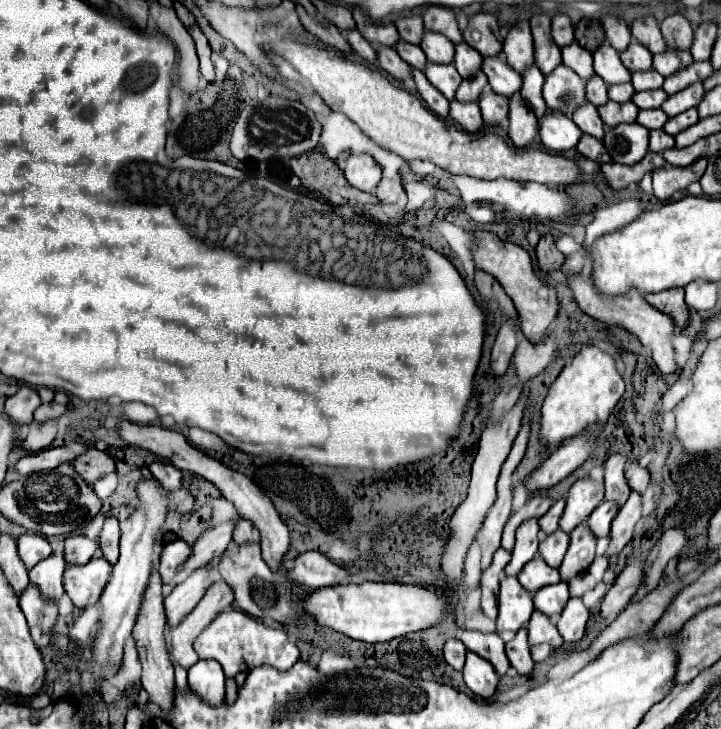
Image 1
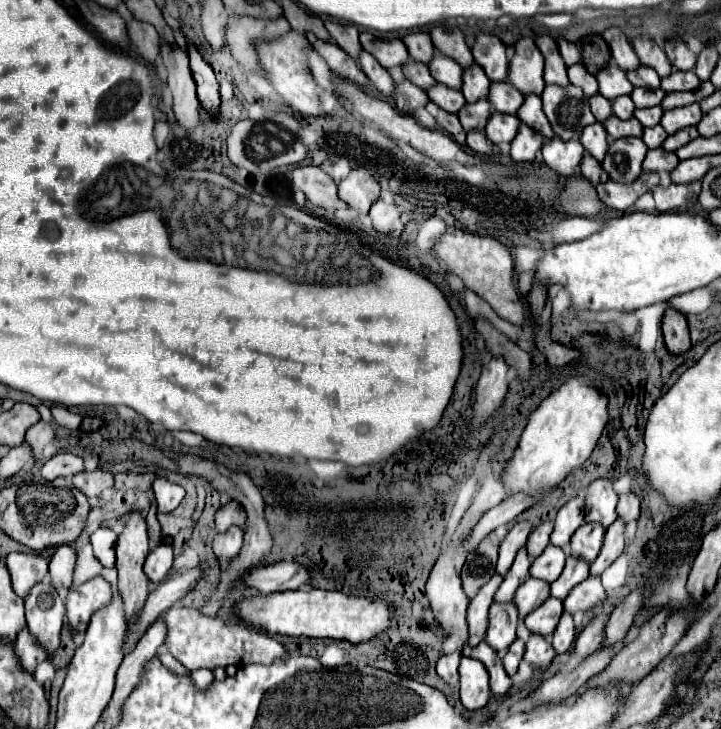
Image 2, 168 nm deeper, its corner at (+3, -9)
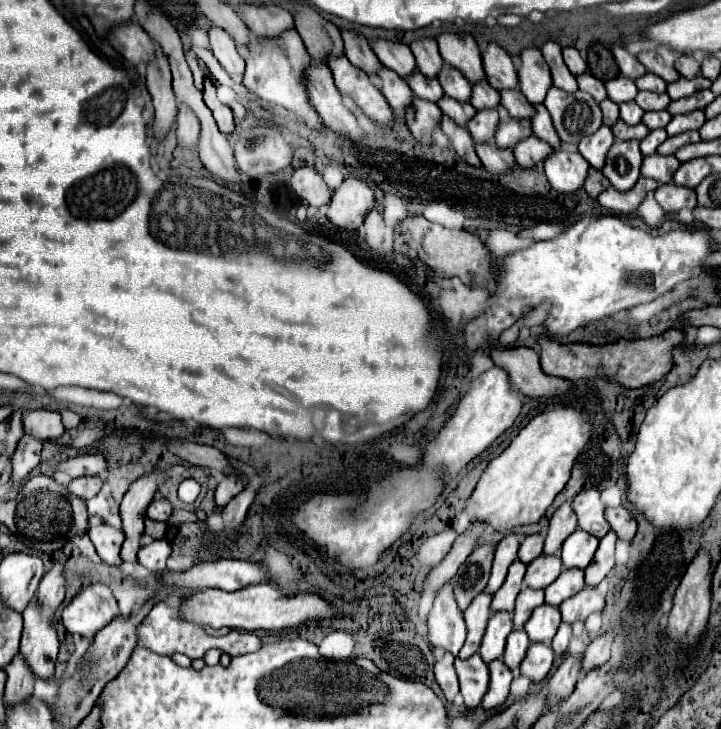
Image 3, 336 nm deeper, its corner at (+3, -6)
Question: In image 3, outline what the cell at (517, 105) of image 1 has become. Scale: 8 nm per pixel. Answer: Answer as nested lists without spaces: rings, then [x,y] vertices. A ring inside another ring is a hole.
[[[529,136],[521,142],[517,142],[517,146],[513,148],[513,154],[515,154],[515,162],[523,168],[531,168],[535,166],[537,162],[545,160],[547,154],[551,154],[551,146],[547,142],[541,142],[537,136]]]

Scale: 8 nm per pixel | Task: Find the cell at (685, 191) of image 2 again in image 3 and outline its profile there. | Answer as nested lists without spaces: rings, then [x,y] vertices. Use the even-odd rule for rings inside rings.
[[[673,182],[669,184],[661,184],[655,190],[655,200],[659,202],[659,206],[667,212],[667,214],[675,214],[681,208],[695,208],[697,206],[697,196],[693,188],[685,188],[685,186],[677,186]]]

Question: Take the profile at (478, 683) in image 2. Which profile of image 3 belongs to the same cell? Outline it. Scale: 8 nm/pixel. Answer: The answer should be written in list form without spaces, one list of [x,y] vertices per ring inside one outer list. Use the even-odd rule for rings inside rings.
[[[473,654],[467,660],[455,658],[455,670],[459,676],[461,694],[467,708],[477,708],[489,688],[489,670],[479,654]]]

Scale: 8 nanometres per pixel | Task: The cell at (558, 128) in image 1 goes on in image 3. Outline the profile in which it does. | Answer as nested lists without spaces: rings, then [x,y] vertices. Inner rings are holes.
[[[565,144],[545,158],[547,180],[559,192],[579,190],[587,178],[587,168],[589,162],[577,150],[569,150]]]

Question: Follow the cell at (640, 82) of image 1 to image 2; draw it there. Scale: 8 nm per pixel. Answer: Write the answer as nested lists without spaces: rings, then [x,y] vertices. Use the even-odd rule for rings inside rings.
[[[637,87],[637,89],[633,89],[631,99],[633,99],[637,109],[647,109],[647,107],[661,105],[665,95],[667,93],[663,89],[643,89],[643,87]]]

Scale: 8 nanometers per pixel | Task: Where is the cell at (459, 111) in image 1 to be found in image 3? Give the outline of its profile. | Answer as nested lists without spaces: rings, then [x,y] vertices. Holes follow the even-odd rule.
[[[483,142],[483,144],[475,144],[477,156],[481,158],[483,166],[491,172],[491,174],[501,174],[507,172],[515,163],[512,149],[499,150],[497,146],[493,146],[491,142]]]

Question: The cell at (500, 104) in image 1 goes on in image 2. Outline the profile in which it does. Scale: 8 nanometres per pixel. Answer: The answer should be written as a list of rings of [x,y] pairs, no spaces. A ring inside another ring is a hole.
[[[493,113],[487,127],[485,127],[485,135],[489,137],[491,143],[511,143],[513,137],[519,131],[519,117],[517,115],[501,115],[501,113]]]

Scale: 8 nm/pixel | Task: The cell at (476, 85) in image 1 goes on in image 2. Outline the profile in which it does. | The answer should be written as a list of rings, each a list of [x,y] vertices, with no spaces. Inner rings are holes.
[[[481,99],[477,103],[467,103],[465,109],[459,113],[459,121],[465,131],[483,131],[487,119],[491,117],[491,105],[487,99]]]

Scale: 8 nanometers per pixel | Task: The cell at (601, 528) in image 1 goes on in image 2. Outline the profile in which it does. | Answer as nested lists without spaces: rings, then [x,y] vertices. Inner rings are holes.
[[[583,523],[573,533],[573,537],[569,541],[571,555],[591,563],[599,555],[599,549],[603,545],[603,535],[605,535],[605,529],[601,525],[597,525],[597,523]]]

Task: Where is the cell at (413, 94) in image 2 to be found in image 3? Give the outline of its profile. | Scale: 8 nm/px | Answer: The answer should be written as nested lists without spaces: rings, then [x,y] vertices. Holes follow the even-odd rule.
[[[413,96],[411,106],[405,110],[405,122],[411,130],[411,134],[421,142],[429,144],[431,142],[431,132],[441,120],[441,110],[435,106],[435,102],[425,102],[417,96]]]

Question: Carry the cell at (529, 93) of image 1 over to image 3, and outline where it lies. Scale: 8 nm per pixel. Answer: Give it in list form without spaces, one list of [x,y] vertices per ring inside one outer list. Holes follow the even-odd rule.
[[[535,106],[535,114],[531,118],[531,128],[533,128],[533,134],[541,140],[545,140],[547,144],[551,144],[551,148],[559,148],[561,140],[557,138],[557,132],[553,130],[553,122],[549,118],[549,112],[545,110],[545,106]]]

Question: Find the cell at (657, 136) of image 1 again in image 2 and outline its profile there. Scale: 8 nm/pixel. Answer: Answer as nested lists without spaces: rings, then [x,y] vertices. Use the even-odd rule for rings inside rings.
[[[653,149],[653,151],[647,151],[647,157],[643,161],[643,169],[645,171],[673,171],[677,167],[679,159],[675,153],[665,153],[663,149]]]

